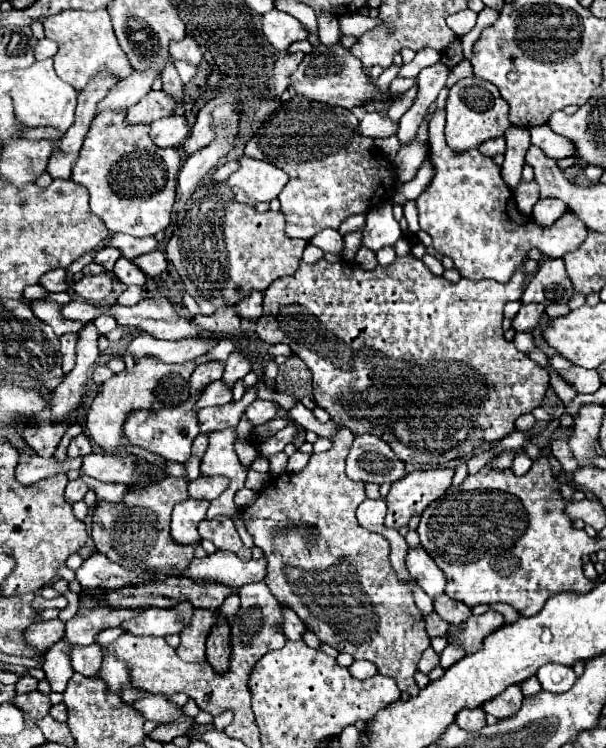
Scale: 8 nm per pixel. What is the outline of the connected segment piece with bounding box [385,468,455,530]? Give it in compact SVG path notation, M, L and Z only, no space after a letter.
M431 468L431 470L413 470L405 478L393 482L385 502L387 518L385 526L399 530L407 526L413 514L421 514L433 500L445 494L451 486L455 468Z

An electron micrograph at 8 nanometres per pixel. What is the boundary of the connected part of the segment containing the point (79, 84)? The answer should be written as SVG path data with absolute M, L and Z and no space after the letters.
M65 10L61 14L49 16L45 22L45 36L49 40L55 40L59 50L53 56L55 60L55 72L61 80L69 82L77 92L87 86L87 82L93 78L95 72L99 70L109 70L113 72L119 80L127 78L133 68L120 48L107 10L95 10L95 12L75 12L75 10Z

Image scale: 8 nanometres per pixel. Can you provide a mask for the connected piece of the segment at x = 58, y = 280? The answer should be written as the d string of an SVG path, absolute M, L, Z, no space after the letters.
M59 268L59 270L51 270L41 278L41 286L47 288L49 292L67 292L67 270Z

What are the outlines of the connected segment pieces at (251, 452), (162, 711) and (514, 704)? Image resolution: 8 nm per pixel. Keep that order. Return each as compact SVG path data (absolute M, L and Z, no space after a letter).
M241 440L235 442L235 452L239 456L239 462L245 466L245 470L249 470L251 468L251 462L259 456L257 448L251 442L241 442Z
M147 694L147 698L141 698L139 702L135 702L133 708L139 710L147 720L157 720L161 724L171 724L179 716L185 716L183 710L179 706L167 702L167 698L151 696L151 694Z
M509 686L509 688L503 690L503 694L495 696L495 698L489 700L489 702L485 702L481 708L483 708L487 714L491 714L491 716L503 720L503 718L507 718L507 716L515 716L517 710L521 708L521 702L523 702L521 688L519 688L519 686Z

